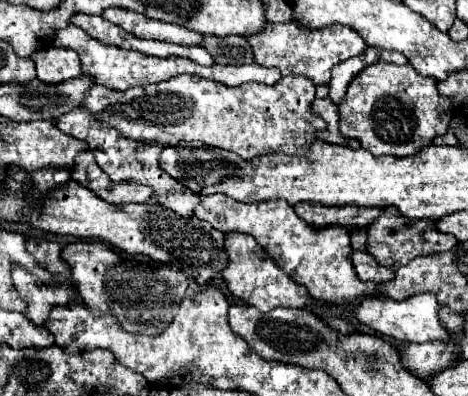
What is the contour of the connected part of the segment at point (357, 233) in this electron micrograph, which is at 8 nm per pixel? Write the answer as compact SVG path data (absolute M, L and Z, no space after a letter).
M357 228L351 230L351 246L357 252L367 252L367 228Z

